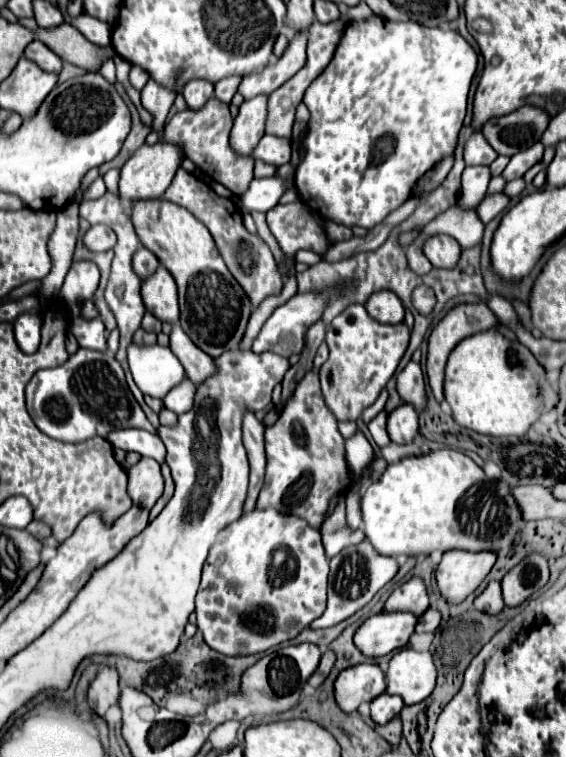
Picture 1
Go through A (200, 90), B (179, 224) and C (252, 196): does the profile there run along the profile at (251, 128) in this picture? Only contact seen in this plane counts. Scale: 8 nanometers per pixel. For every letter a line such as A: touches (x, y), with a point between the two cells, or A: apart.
A: apart
B: apart
C: apart

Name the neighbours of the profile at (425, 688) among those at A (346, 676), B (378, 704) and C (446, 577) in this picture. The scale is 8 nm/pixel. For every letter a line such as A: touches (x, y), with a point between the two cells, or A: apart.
A: touches (385, 682)
B: touches (397, 696)
C: apart

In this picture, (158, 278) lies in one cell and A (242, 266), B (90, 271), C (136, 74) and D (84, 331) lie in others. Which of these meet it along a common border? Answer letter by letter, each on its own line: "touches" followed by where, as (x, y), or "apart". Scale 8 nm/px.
A: apart
B: apart
C: apart
D: apart

